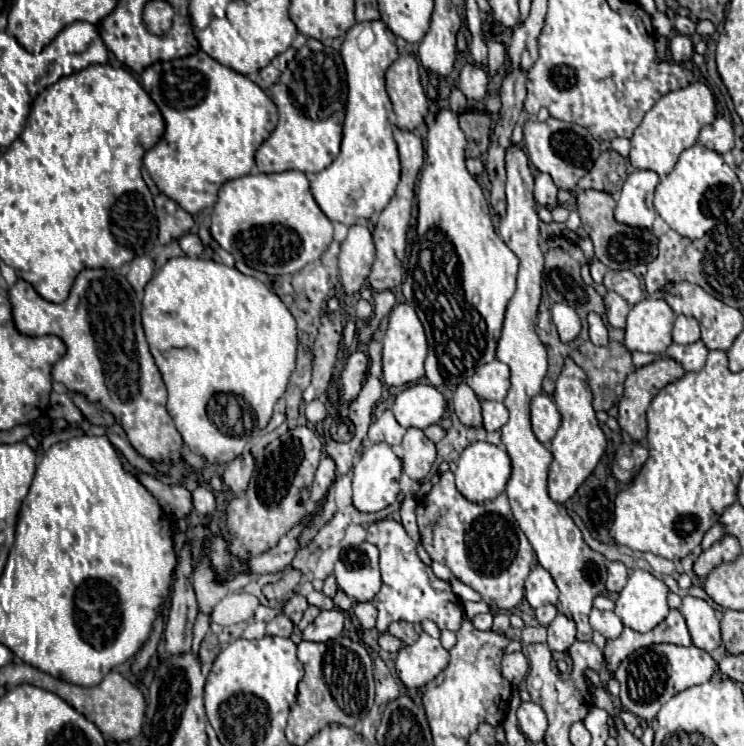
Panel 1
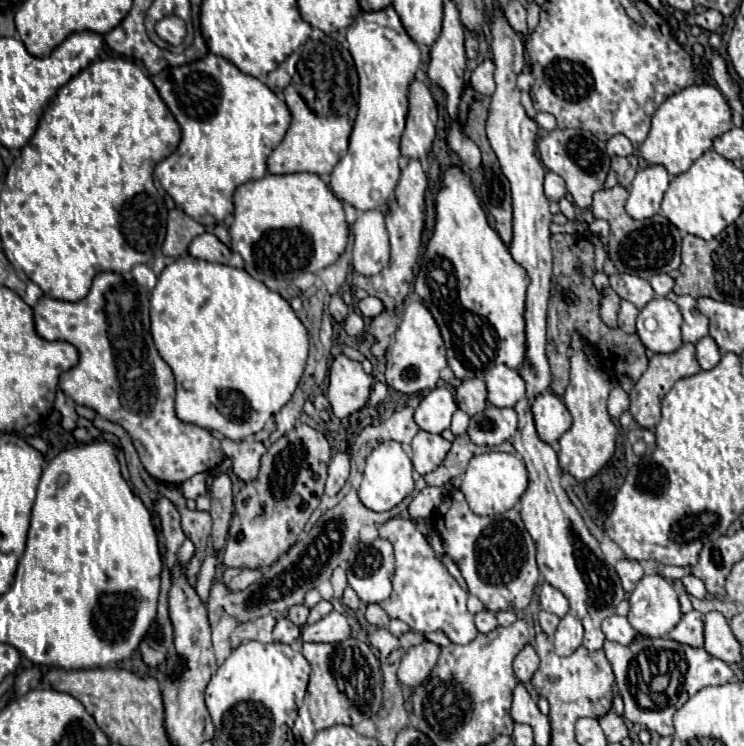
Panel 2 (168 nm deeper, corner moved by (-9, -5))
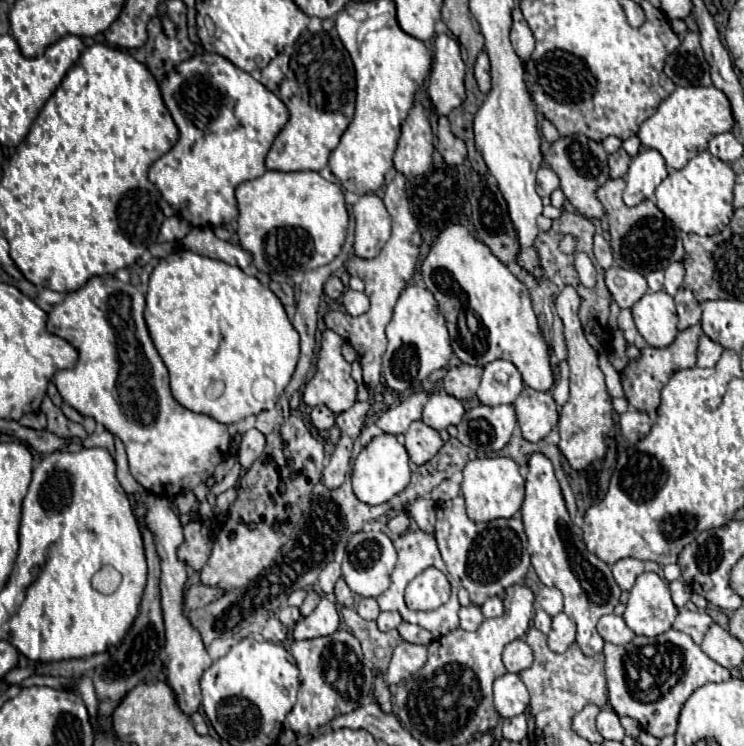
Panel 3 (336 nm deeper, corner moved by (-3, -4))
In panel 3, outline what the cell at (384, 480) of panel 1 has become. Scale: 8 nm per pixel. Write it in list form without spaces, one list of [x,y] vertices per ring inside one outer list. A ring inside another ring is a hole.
[[[379,434],[359,452],[353,464],[353,474],[351,474],[353,492],[361,502],[367,502],[369,506],[377,506],[391,500],[401,490],[405,490],[409,484],[409,476],[411,476],[411,468],[405,446],[399,444],[397,438],[391,434]]]

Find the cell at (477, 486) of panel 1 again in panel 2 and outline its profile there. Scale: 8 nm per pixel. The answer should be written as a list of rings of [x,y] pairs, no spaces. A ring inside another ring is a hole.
[[[485,453],[477,455],[469,461],[469,467],[465,471],[463,483],[461,483],[461,493],[465,495],[469,507],[473,513],[485,517],[485,515],[499,515],[517,505],[521,495],[527,489],[527,469],[521,459],[517,459],[511,453]]]

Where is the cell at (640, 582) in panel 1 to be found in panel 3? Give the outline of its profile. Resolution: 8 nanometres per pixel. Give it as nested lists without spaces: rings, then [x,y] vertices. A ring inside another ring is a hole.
[[[643,572],[629,592],[623,620],[641,636],[667,632],[677,618],[677,608],[669,594],[669,582],[659,574]]]

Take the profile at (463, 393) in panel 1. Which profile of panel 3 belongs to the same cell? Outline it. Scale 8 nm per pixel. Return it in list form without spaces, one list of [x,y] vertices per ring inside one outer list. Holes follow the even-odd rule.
[[[467,364],[453,366],[443,378],[443,388],[447,394],[459,398],[461,402],[469,402],[477,394],[481,374],[483,374],[483,368],[479,366],[467,366]]]

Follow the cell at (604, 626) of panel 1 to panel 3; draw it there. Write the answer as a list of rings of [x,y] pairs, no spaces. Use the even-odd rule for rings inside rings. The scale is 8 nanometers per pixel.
[[[607,614],[603,616],[599,622],[597,622],[597,632],[601,634],[601,638],[605,642],[611,642],[611,644],[617,644],[617,646],[623,646],[627,642],[633,640],[635,632],[627,628],[625,620],[617,614]]]

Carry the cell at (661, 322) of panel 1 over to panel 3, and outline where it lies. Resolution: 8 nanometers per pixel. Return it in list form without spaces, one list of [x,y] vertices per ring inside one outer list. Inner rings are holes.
[[[647,292],[633,306],[633,320],[639,334],[653,348],[669,346],[677,336],[677,314],[667,292]]]

